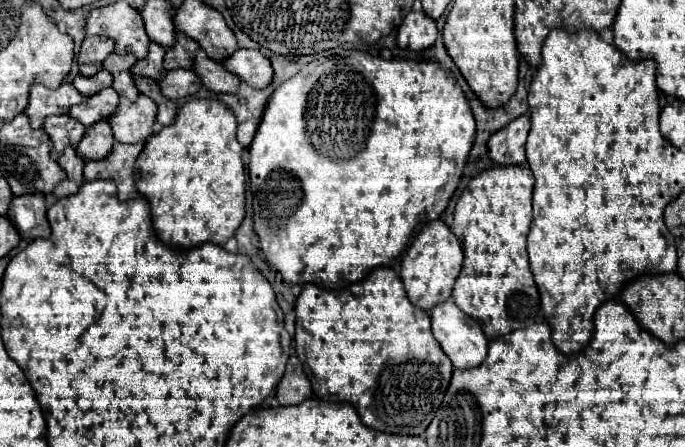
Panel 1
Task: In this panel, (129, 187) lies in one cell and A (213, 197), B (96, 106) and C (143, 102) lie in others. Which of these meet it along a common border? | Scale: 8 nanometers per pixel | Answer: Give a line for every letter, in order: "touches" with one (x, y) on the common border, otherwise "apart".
A: touches (136, 169)
B: apart
C: touches (129, 143)

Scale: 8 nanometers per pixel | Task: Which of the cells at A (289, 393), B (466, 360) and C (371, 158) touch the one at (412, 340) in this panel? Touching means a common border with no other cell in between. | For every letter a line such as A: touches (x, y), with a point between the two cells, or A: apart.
A: touches (305, 372)
B: touches (438, 342)
C: touches (347, 284)

